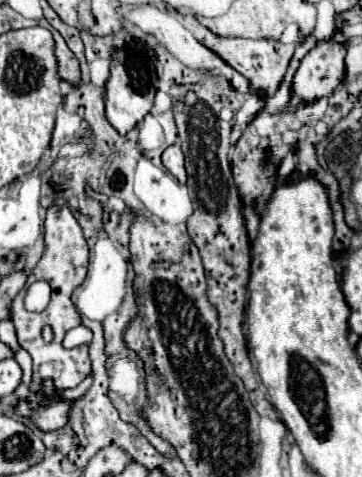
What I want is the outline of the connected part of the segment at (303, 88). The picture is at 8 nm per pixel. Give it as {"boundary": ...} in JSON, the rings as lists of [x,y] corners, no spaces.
{"boundary":[[[333,37],[317,43],[303,59],[293,79],[293,93],[303,101],[331,95],[345,79],[345,45]]]}

